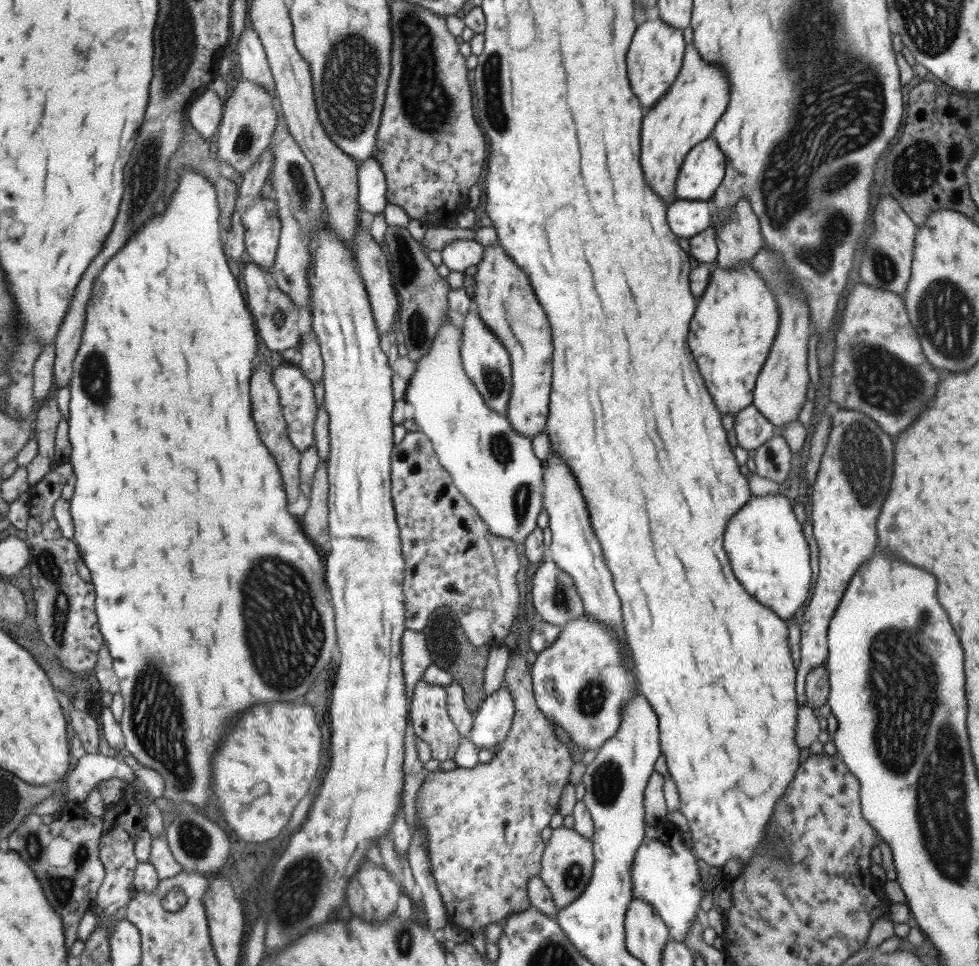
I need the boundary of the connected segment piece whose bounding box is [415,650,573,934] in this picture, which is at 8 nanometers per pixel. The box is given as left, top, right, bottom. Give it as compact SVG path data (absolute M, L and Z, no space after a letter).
M511 652L504 684L515 698L517 712L500 751L491 762L479 762L473 768L457 766L451 771L429 772L415 798L417 823L425 829L432 873L449 911L450 922L464 928L466 934L468 929L482 931L488 924L501 924L511 915L527 912L532 907L528 886L531 877L540 876L546 851L541 832L551 824L561 788L567 784L567 774L573 764L569 750L557 740L551 720L539 709L526 654Z

